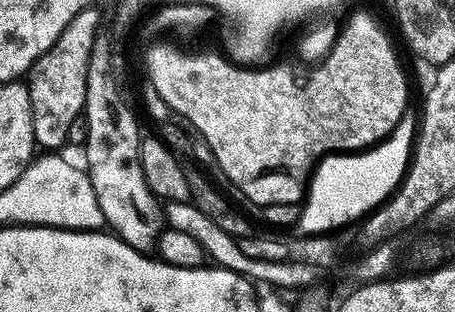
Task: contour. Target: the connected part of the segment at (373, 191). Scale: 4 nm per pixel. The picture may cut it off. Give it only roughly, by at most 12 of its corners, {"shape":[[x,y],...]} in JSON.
{"shape":[[418,116],[382,142],[324,156],[298,230],[360,220],[399,186]]}

